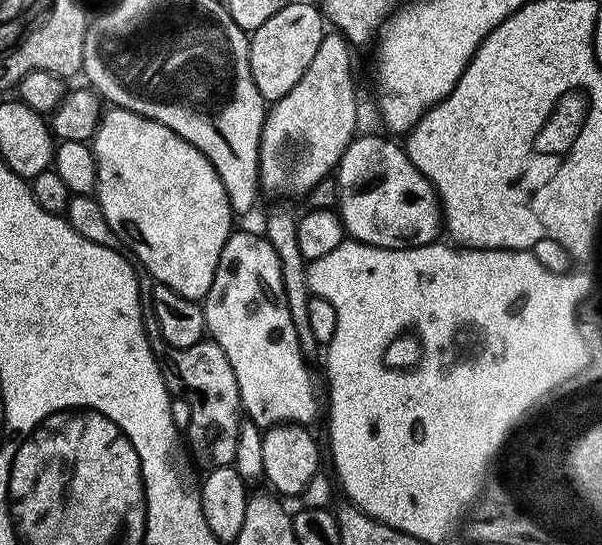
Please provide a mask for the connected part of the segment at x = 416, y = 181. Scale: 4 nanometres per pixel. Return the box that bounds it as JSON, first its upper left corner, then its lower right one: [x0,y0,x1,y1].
[334,136,442,249]

